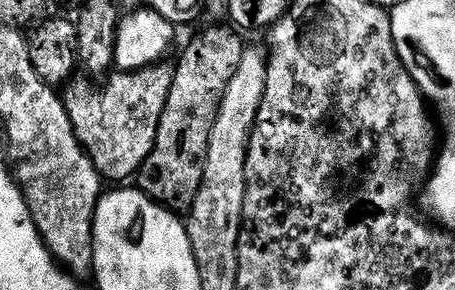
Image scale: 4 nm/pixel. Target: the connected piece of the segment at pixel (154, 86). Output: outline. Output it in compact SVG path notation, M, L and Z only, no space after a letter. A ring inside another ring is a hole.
M148 66L138 72L112 71L102 81L100 92L95 92L91 85L94 83L87 78L72 79L62 89L61 101L71 128L104 181L130 181L153 146L157 122L171 81L170 71L159 67L163 66Z

